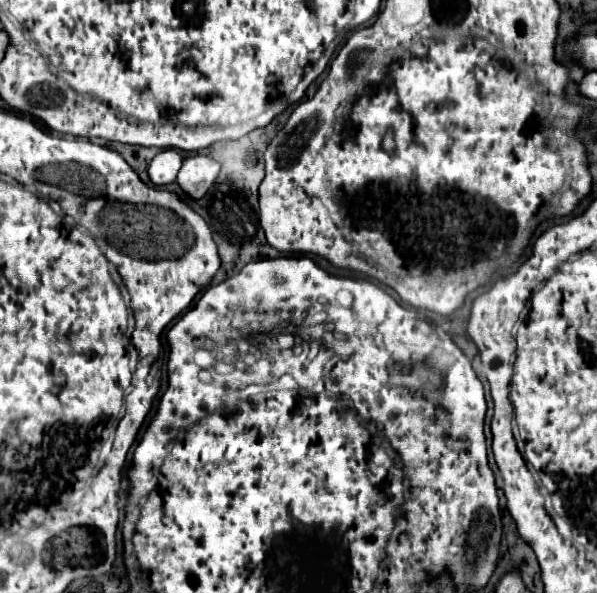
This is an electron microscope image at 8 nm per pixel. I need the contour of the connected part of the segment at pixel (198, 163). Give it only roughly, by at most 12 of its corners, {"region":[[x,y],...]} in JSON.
{"region":[[208,155],[186,157],[178,185],[204,197],[220,173]]}

